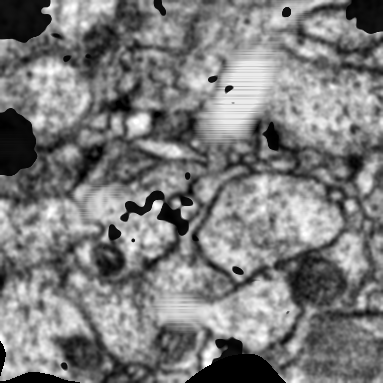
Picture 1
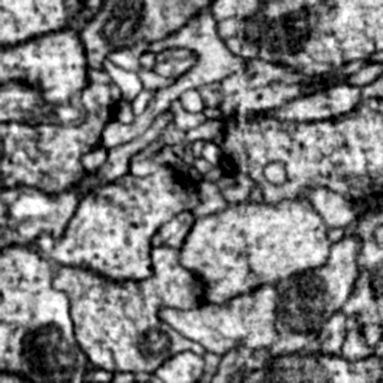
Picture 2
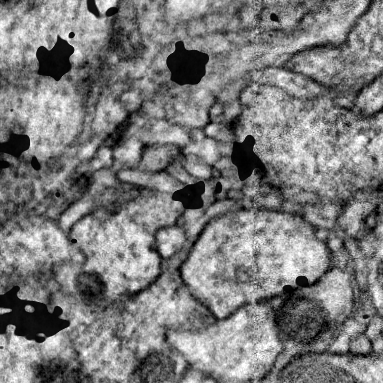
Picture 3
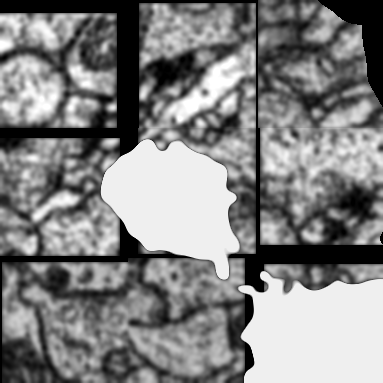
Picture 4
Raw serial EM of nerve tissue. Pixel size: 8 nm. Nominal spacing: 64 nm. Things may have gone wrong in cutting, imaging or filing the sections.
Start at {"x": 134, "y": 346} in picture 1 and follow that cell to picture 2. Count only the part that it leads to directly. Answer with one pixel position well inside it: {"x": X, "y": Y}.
{"x": 117, "y": 323}

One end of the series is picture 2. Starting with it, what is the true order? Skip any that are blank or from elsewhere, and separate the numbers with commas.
2, 4, 3, 1

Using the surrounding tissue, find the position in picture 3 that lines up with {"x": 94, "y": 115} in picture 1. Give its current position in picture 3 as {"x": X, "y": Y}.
{"x": 83, "y": 144}

